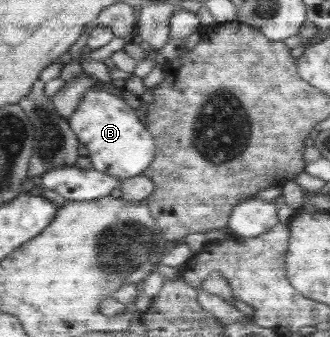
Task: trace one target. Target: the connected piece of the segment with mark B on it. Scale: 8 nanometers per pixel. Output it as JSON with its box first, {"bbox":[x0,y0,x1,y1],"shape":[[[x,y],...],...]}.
{"bbox":[67,87,157,179],"shape":[[[92,87],[83,95],[67,122],[79,143],[88,149],[94,169],[124,179],[140,175],[150,167],[152,159],[155,159],[154,151],[157,151],[155,139],[146,131],[138,131],[136,112],[122,97],[108,89]]]}

